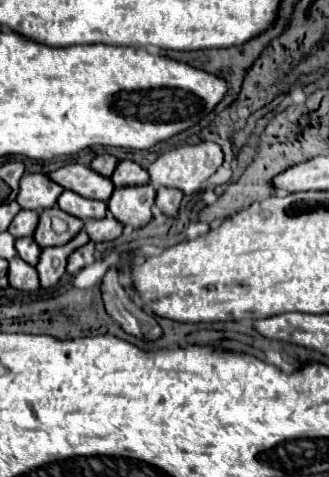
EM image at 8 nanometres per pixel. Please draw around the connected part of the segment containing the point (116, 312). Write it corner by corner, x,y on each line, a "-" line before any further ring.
111,265
103,277
101,283
101,297
105,303
105,311
123,327
125,333
147,339
147,341
157,341
161,339
161,327
157,325
153,315
147,315
133,299
127,295
127,291
119,283
117,269

